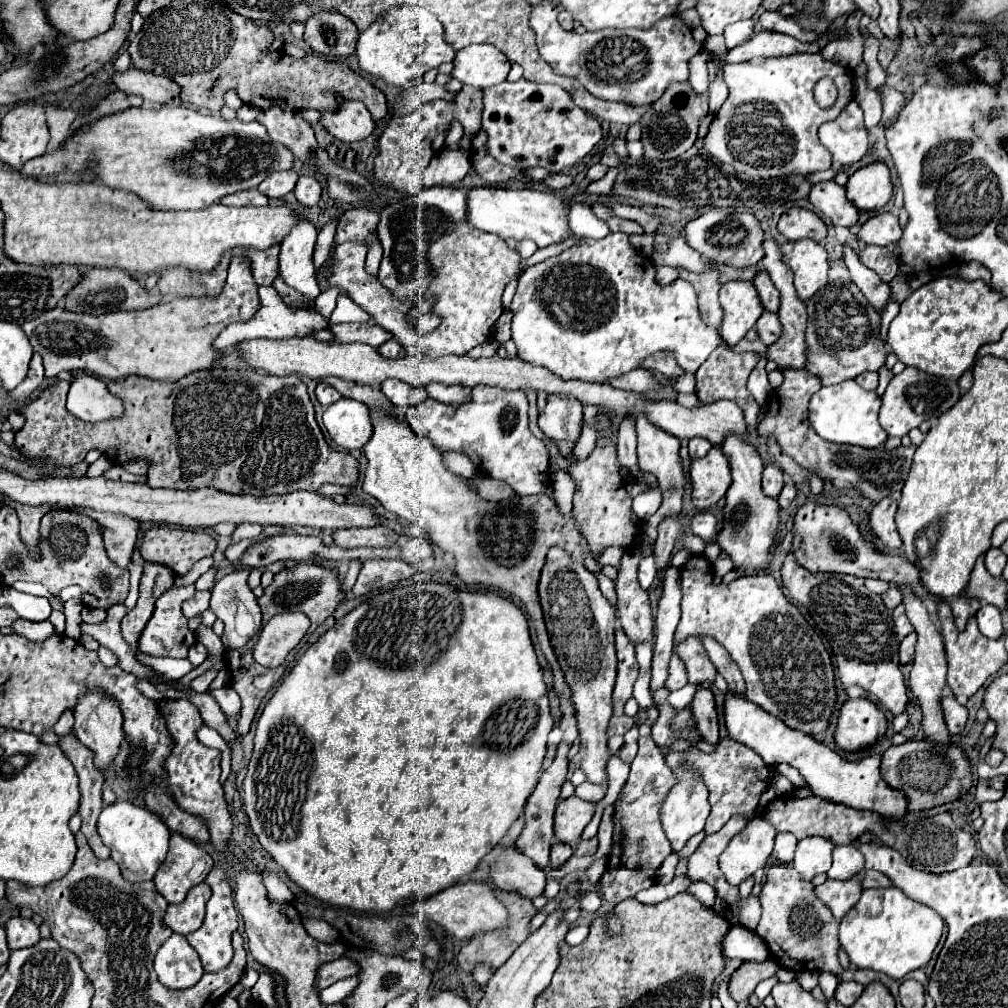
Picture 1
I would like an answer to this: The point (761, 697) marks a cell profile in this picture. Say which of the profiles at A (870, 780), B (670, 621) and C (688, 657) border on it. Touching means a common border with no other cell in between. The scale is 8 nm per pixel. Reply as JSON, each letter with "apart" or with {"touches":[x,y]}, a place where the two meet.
{"A":{"touches":[776,716]},"B":{"touches":[679,605]},"C":{"touches":[686,637]}}

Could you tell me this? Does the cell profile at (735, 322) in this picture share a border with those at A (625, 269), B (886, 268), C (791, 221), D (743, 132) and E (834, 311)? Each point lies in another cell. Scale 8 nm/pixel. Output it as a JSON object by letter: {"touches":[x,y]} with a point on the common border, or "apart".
{"A":{"touches":[720,335]},"B":"apart","C":"apart","D":"apart","E":"apart"}

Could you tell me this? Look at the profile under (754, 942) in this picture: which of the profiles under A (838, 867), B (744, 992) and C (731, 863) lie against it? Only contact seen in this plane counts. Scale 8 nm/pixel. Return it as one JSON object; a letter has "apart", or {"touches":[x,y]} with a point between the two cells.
{"A":"apart","B":{"touches":[756,961]},"C":"apart"}

